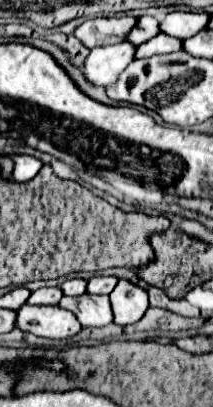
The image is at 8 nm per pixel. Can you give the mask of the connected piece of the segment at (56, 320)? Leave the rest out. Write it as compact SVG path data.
M25 304L17 312L17 328L43 338L71 338L79 334L83 326L75 320L75 314L65 308Z

